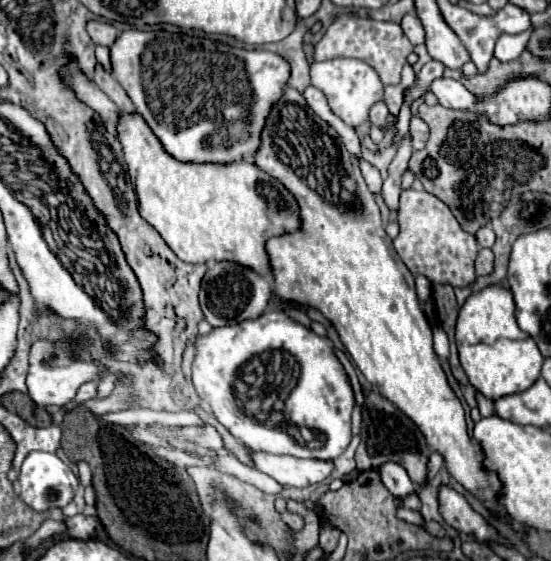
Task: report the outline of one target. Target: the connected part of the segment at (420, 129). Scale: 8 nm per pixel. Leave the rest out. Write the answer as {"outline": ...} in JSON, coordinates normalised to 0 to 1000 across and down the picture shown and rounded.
{"outline":[[[751,207],[744,217],[744,250],[751,267],[766,267],[777,250],[777,225],[759,207]]]}

